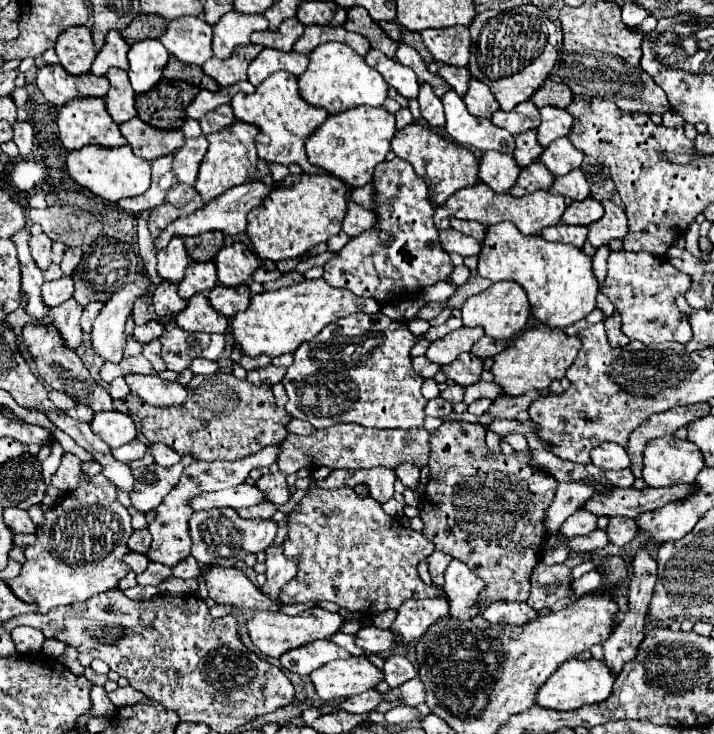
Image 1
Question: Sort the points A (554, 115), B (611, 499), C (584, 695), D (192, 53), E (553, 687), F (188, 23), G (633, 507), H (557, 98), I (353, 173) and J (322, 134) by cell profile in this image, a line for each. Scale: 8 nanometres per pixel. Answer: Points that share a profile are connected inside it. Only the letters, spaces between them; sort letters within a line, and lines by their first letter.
A
B G
C E
D F
H
I J

